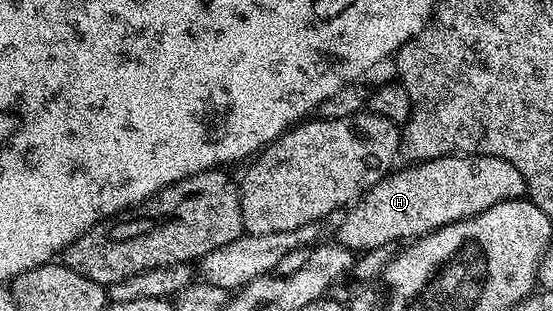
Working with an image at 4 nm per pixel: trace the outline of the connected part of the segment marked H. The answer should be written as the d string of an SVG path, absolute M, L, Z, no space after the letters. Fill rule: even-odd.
M447 154L444 158L404 165L404 170L392 169L346 211L337 235L339 245L352 252L382 246L391 248L394 242L403 244L424 238L445 224L472 218L497 204L527 194L525 176L521 176L517 168L479 170L479 162L478 154Z

